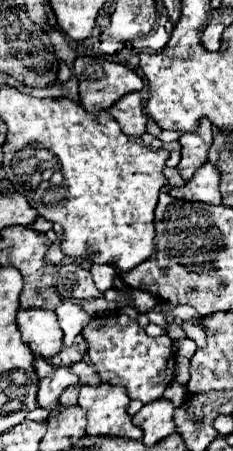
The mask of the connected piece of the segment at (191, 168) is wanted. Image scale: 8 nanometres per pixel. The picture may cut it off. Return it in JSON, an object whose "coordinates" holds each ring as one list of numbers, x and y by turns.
{"coordinates":[[208,119,200,121,200,129,196,133,184,133,180,137,182,145,182,161,178,163,178,173,182,179,190,181,194,171,206,161,208,149,212,145,212,125]]}

